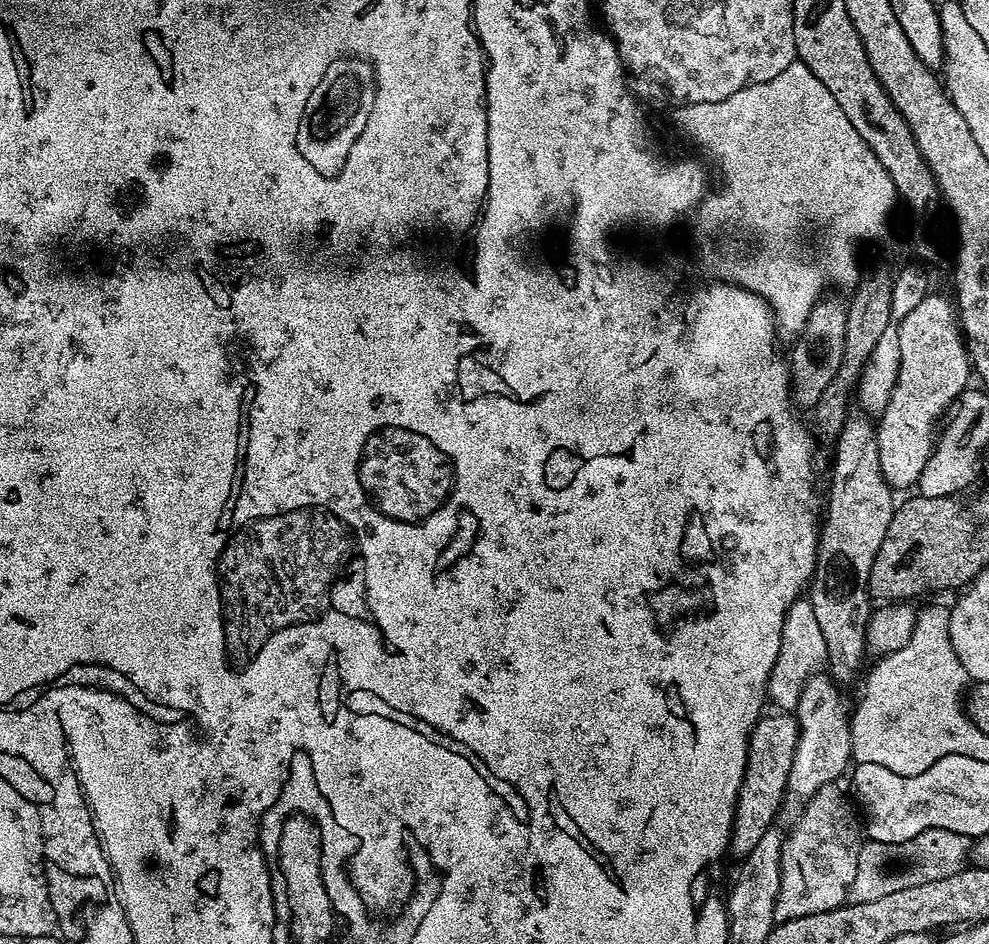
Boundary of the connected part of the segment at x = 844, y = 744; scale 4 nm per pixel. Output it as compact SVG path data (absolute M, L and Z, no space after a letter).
M815 674L805 682L794 715L800 727L794 762L790 766L788 791L786 793L786 816L794 822L805 804L819 788L836 784L839 776L849 771L852 759L852 721L850 704L844 701L839 687L827 675Z

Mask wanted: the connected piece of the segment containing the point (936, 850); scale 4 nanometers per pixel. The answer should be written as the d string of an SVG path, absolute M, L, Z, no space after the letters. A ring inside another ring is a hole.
M930 828L924 833L904 844L886 844L871 840L865 841L859 850L858 867L855 870L854 882L848 891L847 903L874 902L888 894L927 884L935 880L942 880L952 874L962 871L969 863L971 857L973 837L962 836L960 833L940 828ZM896 858L914 858L916 869L902 876L886 874L885 870L891 860Z

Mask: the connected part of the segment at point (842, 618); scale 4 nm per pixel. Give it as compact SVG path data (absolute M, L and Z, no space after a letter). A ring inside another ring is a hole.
M849 415L834 445L836 457L832 460L828 513L825 511L822 516L820 541L815 551L816 568L812 571L810 581L810 593L812 592L810 601L826 640L827 663L832 666L830 676L840 686L850 683L864 664L864 652L866 653L868 648L868 619L872 617L874 611L873 601L868 594L870 566L874 566L874 554L878 554L878 546L882 546L886 530L890 530L890 518L896 513L896 504L894 499L892 500L893 489L889 488L883 474L880 473L875 425L867 415L859 415Z

